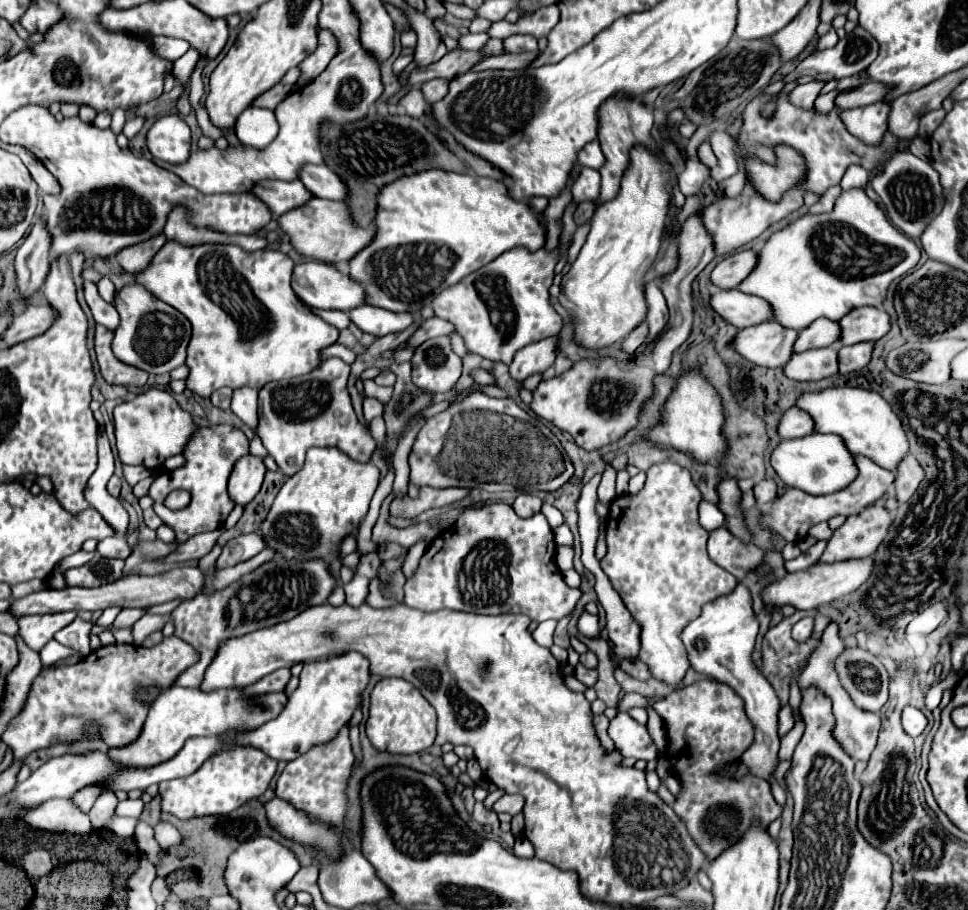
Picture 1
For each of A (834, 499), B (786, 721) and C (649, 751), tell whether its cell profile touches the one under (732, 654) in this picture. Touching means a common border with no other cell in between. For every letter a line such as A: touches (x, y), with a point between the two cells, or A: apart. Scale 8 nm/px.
A: apart
B: touches (777, 724)
C: apart

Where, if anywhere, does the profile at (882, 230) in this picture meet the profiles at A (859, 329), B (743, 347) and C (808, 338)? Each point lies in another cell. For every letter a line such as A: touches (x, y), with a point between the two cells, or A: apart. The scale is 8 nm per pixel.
A: touches (859, 307)
B: touches (784, 326)
C: touches (817, 319)

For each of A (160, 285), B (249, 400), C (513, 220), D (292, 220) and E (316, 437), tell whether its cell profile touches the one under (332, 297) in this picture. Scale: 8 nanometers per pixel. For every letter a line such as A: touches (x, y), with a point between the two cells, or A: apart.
A: touches (294, 290)
B: apart
C: touches (357, 284)
D: touches (321, 261)
E: apart

